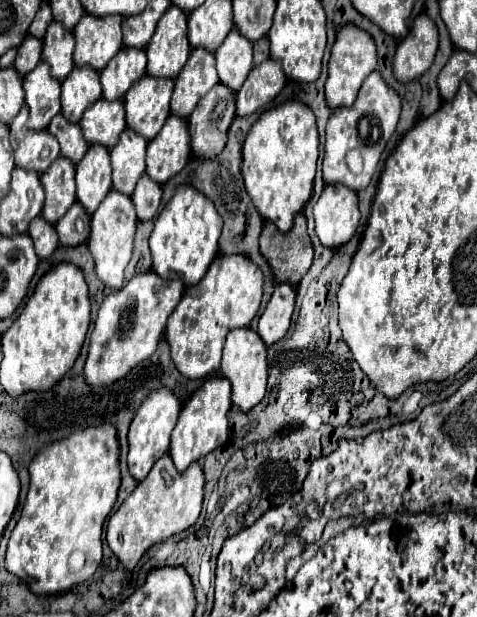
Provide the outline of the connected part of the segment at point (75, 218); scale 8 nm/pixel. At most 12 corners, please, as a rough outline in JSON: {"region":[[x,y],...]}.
{"region":[[74,202],[54,228],[62,246],[84,244],[90,216]]}

